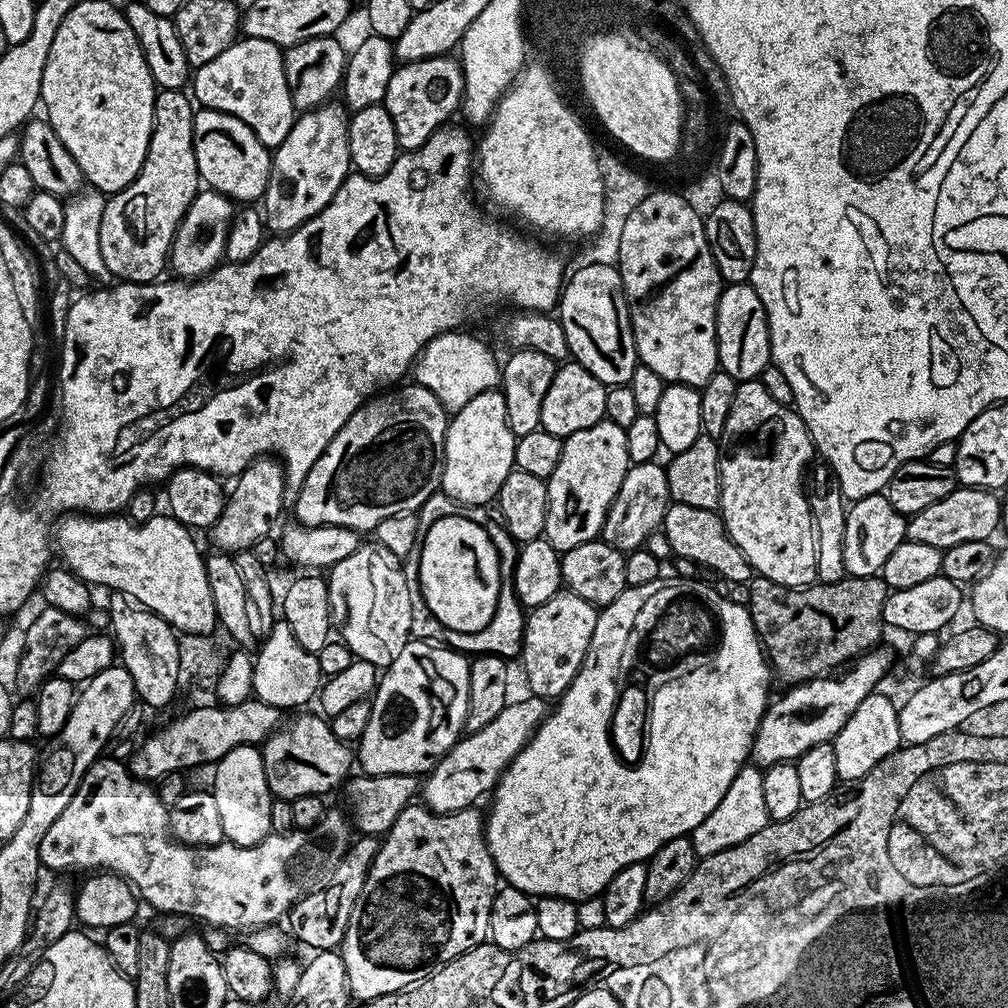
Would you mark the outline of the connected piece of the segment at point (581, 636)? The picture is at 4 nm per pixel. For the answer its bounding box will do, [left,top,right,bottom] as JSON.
[522,590,597,698]

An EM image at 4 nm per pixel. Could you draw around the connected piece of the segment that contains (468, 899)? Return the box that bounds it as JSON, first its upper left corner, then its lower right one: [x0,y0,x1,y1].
[338,802,498,1002]

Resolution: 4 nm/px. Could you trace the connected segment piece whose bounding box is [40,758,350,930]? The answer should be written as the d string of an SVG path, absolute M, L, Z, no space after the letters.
M101 758L92 763L90 770L82 778L82 782L78 786L74 798L70 798L70 803L66 805L66 810L62 810L62 814L58 814L54 826L50 826L50 830L46 830L46 838L42 838L42 846L40 847L40 862L45 869L53 868L56 872L72 872L75 868L92 868L88 870L115 872L117 876L121 876L123 880L127 880L132 885L137 897L143 903L145 900L150 907L157 908L157 913L183 916L185 918L193 916L196 920L205 920L203 922L205 925L225 930L233 930L232 928L251 930L260 928L263 924L275 924L283 921L288 913L291 912L293 906L303 896L309 896L311 892L322 890L327 884L332 883L334 870L340 865L342 858L350 847L350 839L348 840L348 828L350 829L349 817L343 811L340 813L328 810L325 811L322 819L313 828L293 830L284 835L269 834L265 840L249 848L243 848L237 844L227 842L215 844L209 848L190 848L188 845L181 844L180 841L172 837L172 831L168 828L168 809L160 801L160 795L156 793L155 787L151 783L139 780L138 777L133 776L127 763L119 764L116 760L108 759Z

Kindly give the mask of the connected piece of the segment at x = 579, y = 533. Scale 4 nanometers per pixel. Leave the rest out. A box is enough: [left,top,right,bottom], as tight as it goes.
[543,418,630,554]

